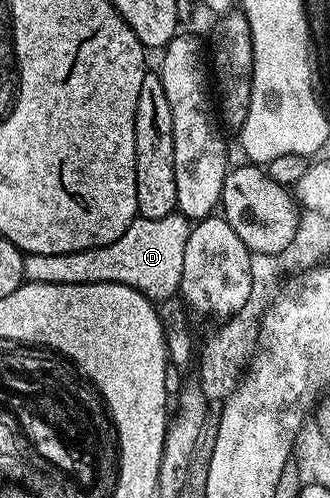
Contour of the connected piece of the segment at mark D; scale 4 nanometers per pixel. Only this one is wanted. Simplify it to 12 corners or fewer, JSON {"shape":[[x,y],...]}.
{"shape":[[138,216],[120,238],[23,255],[31,284],[121,279],[168,293],[191,221]]}

